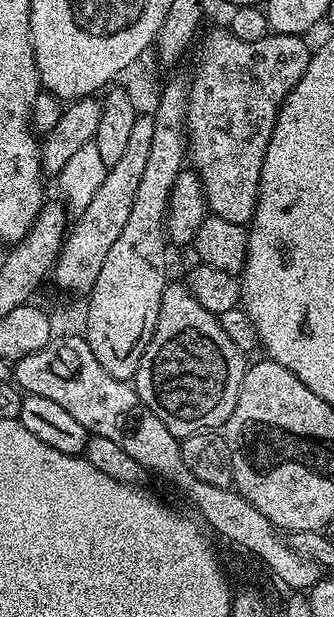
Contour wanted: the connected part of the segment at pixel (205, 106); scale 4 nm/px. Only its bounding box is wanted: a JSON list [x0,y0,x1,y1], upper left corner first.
[187,27,311,226]

